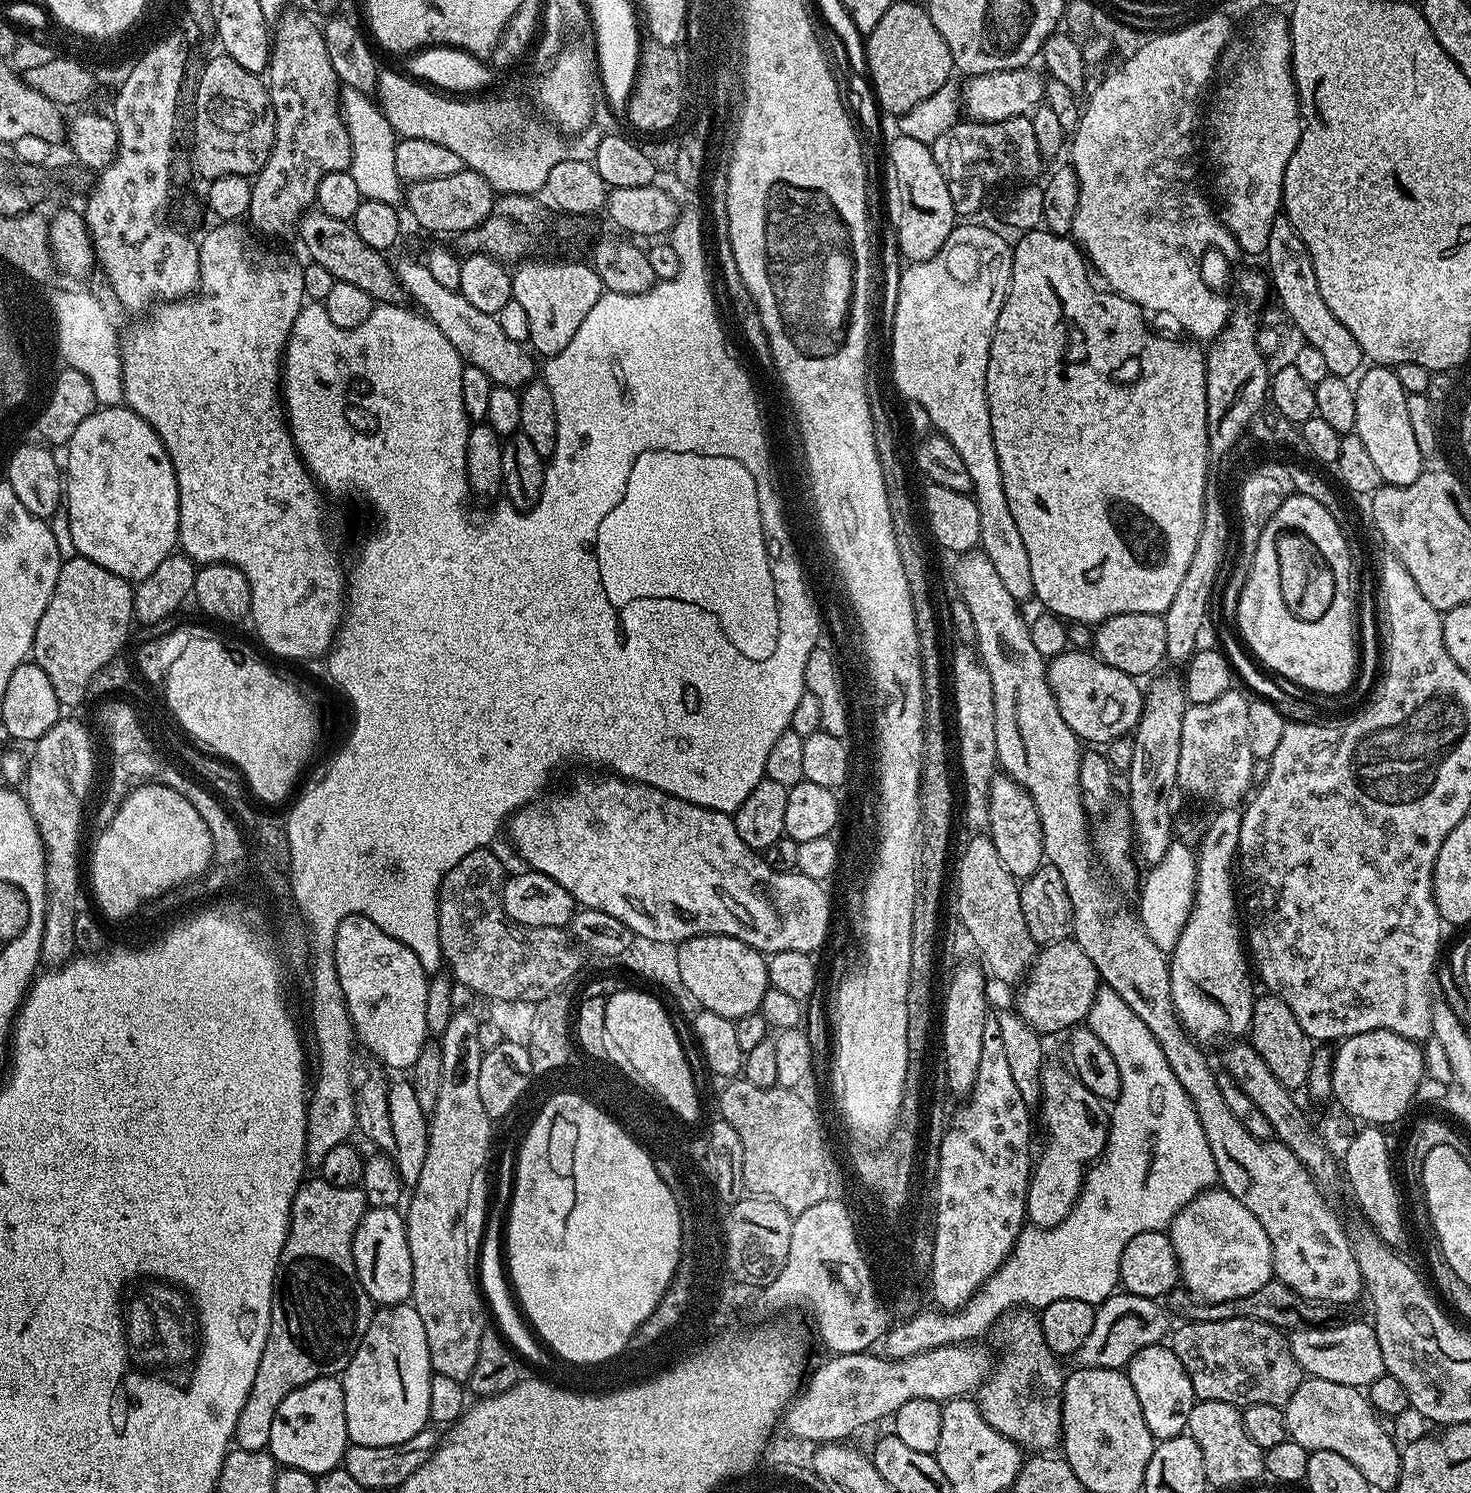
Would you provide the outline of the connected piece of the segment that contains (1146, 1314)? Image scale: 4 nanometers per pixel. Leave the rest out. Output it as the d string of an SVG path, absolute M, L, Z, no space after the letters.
M1123 1290L1117 1291L1096 1308L1094 1326L1090 1326L1086 1342L1082 1342L1082 1346L1074 1353L1075 1363L1082 1368L1127 1369L1138 1350L1159 1344L1169 1335L1168 1316L1169 1309L1159 1299L1151 1300Z

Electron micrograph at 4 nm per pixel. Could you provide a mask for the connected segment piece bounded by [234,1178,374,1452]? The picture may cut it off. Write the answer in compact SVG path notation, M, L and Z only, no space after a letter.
M323 1178L315 1179L305 1179L294 1194L288 1237L282 1246L280 1265L276 1267L266 1350L262 1350L262 1362L258 1362L254 1386L246 1398L246 1406L242 1406L242 1414L238 1416L234 1444L242 1450L262 1452L267 1449L274 1414L278 1414L278 1406L282 1406L282 1398L286 1398L286 1394L323 1376L339 1377L343 1374L372 1321L374 1305L358 1278L352 1253L354 1230L358 1230L358 1222L362 1222L369 1209L366 1194L360 1186L334 1186Z

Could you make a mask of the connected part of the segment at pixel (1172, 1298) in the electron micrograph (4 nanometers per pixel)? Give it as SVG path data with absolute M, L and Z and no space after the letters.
M1271 1279L1260 1290L1245 1297L1234 1298L1232 1301L1207 1301L1206 1298L1192 1295L1187 1290L1173 1290L1166 1297L1166 1304L1173 1313L1180 1318L1187 1318L1192 1322L1222 1322L1230 1318L1250 1318L1258 1322L1266 1322L1270 1326L1281 1330L1295 1330L1298 1328L1318 1328L1333 1323L1333 1309L1323 1302L1302 1298L1290 1286L1281 1280Z

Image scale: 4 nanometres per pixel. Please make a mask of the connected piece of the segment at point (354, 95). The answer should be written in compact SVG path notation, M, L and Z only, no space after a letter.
M344 88L340 93L340 103L344 113L344 125L352 143L352 167L354 183L365 200L399 205L402 200L402 182L398 170L394 170L394 150L398 139L396 132L386 122L379 103L369 98L365 92Z

